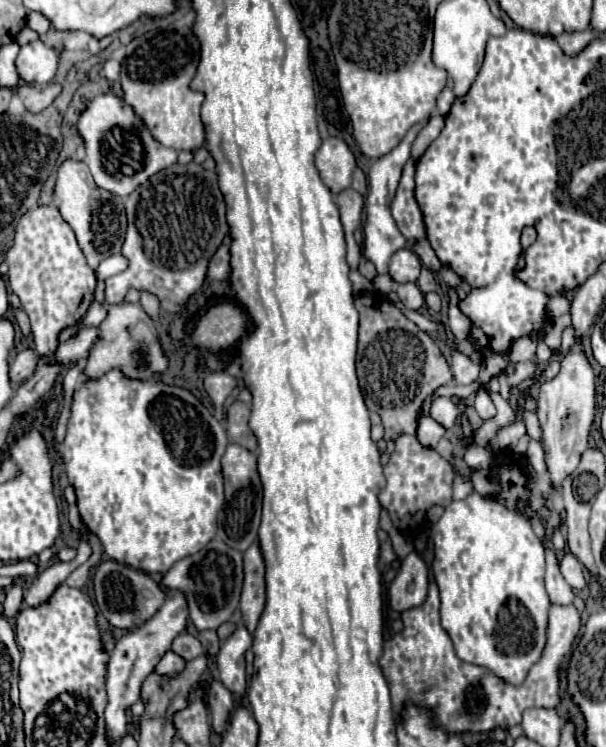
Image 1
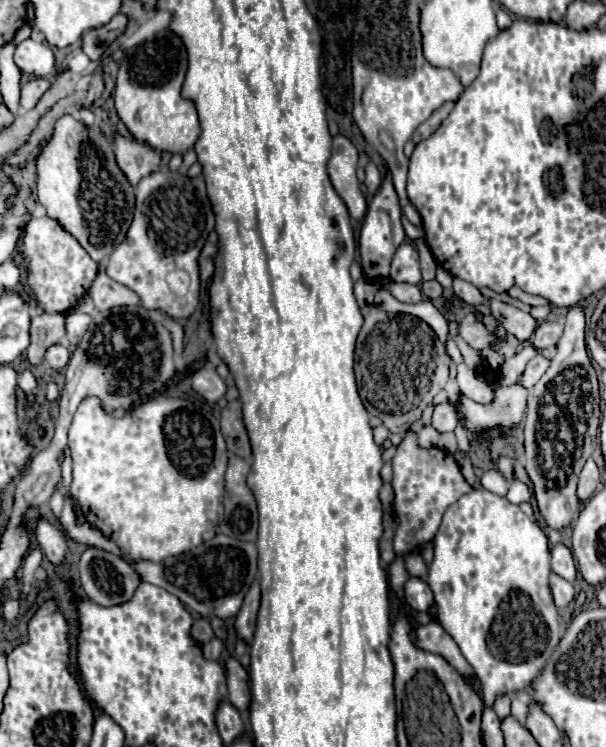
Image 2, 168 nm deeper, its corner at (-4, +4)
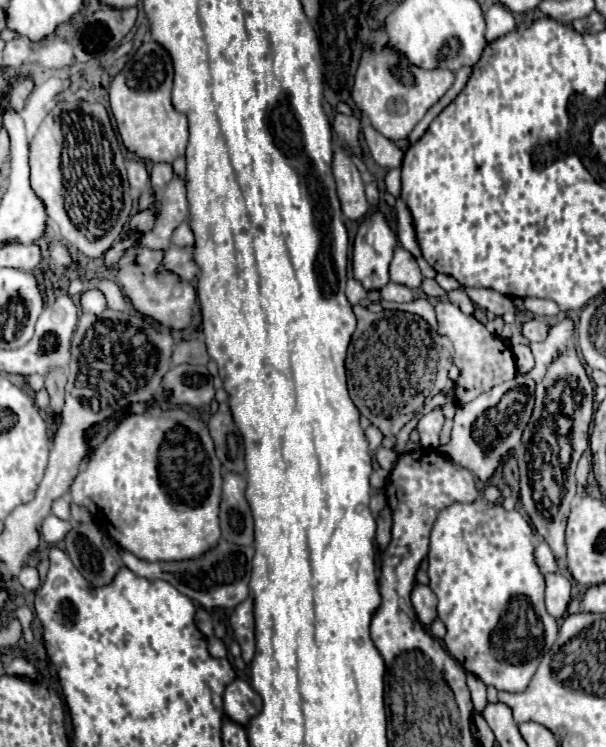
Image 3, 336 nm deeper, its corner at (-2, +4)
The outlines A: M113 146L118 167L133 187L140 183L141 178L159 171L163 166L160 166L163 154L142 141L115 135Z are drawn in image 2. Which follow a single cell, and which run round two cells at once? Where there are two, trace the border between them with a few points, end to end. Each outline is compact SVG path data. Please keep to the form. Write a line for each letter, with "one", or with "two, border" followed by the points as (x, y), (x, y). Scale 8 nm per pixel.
A: one

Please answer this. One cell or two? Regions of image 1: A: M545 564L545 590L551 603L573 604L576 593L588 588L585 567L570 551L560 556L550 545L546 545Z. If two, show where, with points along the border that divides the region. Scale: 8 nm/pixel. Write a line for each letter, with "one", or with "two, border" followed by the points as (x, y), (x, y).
A: two, border (560, 556), (558, 567), (562, 578), (577, 592)

